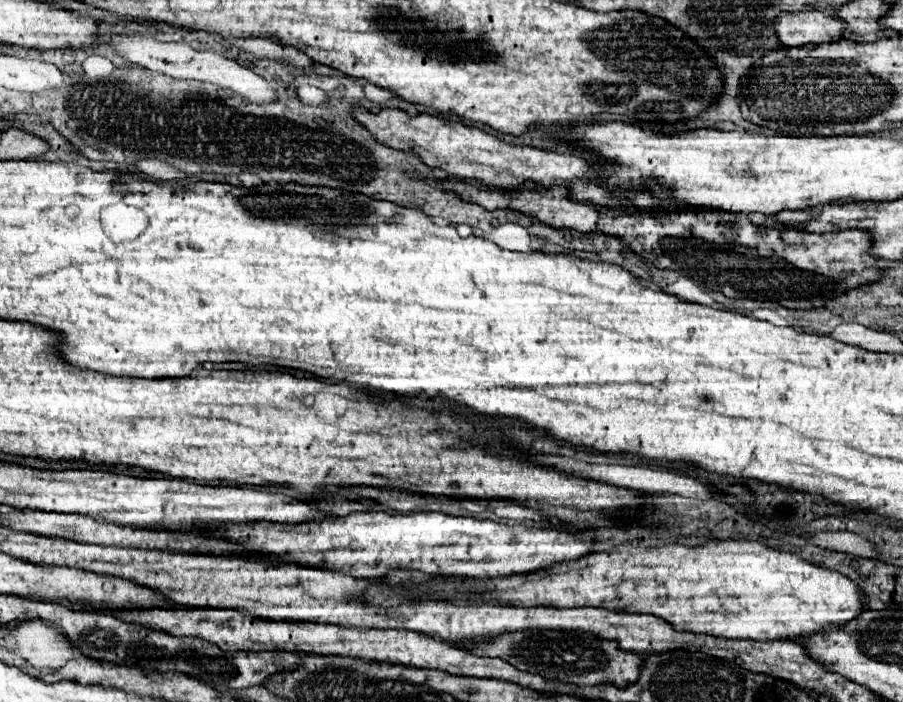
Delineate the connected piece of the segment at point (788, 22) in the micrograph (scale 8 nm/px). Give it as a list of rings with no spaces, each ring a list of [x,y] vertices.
[[[806,10],[798,14],[780,14],[776,20],[776,34],[784,46],[824,44],[842,40],[846,22],[842,18],[826,16],[820,10]]]

